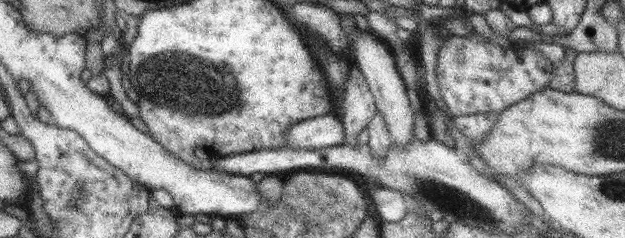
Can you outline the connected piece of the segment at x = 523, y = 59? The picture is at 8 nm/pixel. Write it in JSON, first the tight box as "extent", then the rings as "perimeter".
{"extent":[435,31,552,118],"perimeter":[[[471,31],[463,36],[452,35],[443,41],[443,45],[437,53],[437,64],[435,69],[436,83],[438,91],[444,103],[444,107],[452,116],[461,118],[476,113],[501,112],[509,105],[528,97],[530,93],[538,89],[546,88],[550,77],[552,77],[552,63],[546,58],[540,57],[540,52],[536,52],[529,47],[513,47],[506,49],[500,47],[480,34]]]}

